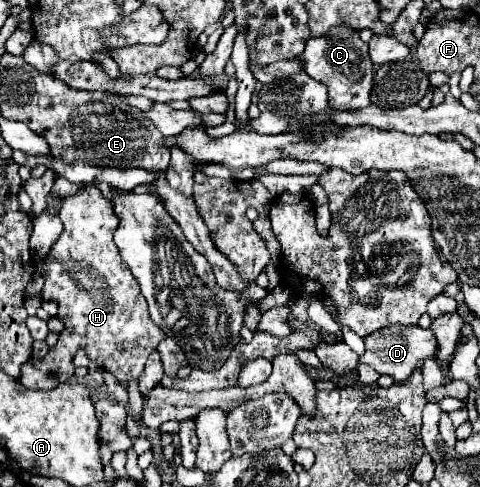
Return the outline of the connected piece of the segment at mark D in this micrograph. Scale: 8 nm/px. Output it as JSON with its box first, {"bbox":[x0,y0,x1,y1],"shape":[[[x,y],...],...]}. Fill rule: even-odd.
{"bbox":[359,325,437,381],"shape":[[[391,325],[383,327],[365,339],[365,353],[359,355],[361,365],[373,367],[377,373],[387,373],[395,381],[403,381],[411,375],[413,369],[419,369],[423,365],[423,359],[433,359],[435,357],[435,347],[437,339],[431,333],[431,329],[421,329],[419,325]]]}

